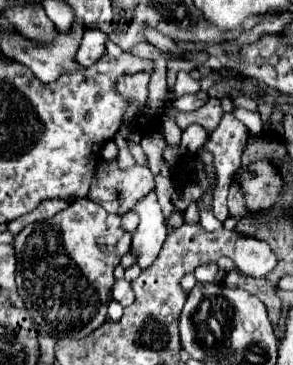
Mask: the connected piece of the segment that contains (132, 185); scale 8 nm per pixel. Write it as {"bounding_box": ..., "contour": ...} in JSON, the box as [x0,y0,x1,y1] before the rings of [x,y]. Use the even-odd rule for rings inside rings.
{"bounding_box":[88,160,154,216],"contour":[[[112,160],[96,170],[88,196],[106,212],[122,216],[150,190],[154,190],[154,176],[148,168],[132,166],[128,170],[118,170],[116,160]]]}

